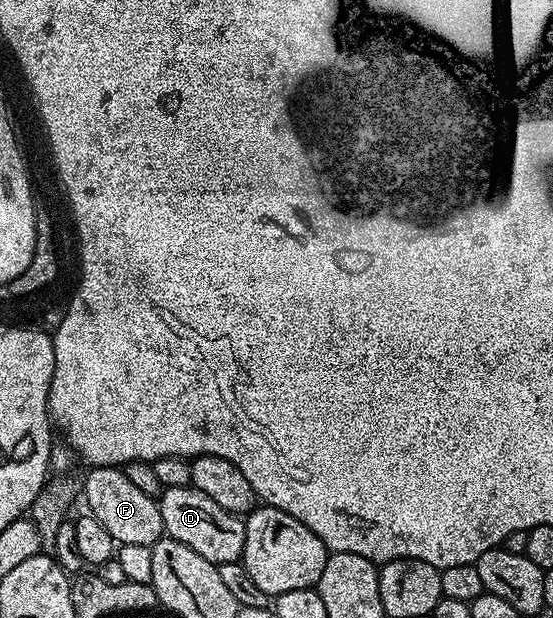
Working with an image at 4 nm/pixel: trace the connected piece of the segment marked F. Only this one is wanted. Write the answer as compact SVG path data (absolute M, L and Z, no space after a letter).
M94 467L86 470L85 503L88 514L94 515L111 533L114 544L147 545L152 547L165 535L165 526L158 500L143 493L136 485L127 481L121 467Z

